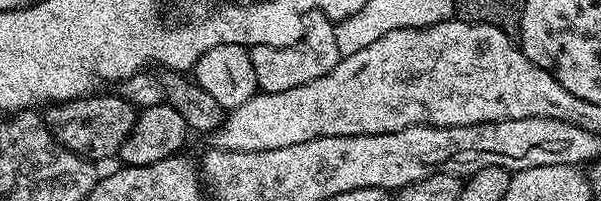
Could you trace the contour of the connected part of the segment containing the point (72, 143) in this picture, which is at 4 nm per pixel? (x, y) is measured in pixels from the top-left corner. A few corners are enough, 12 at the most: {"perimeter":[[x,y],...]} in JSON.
{"perimeter":[[121,95],[49,106],[65,149],[95,163],[118,157],[139,115]]}

